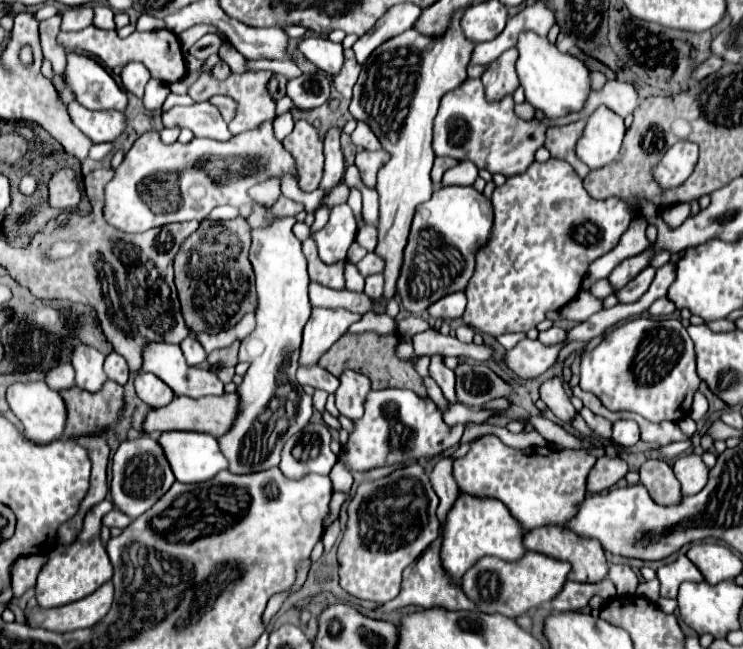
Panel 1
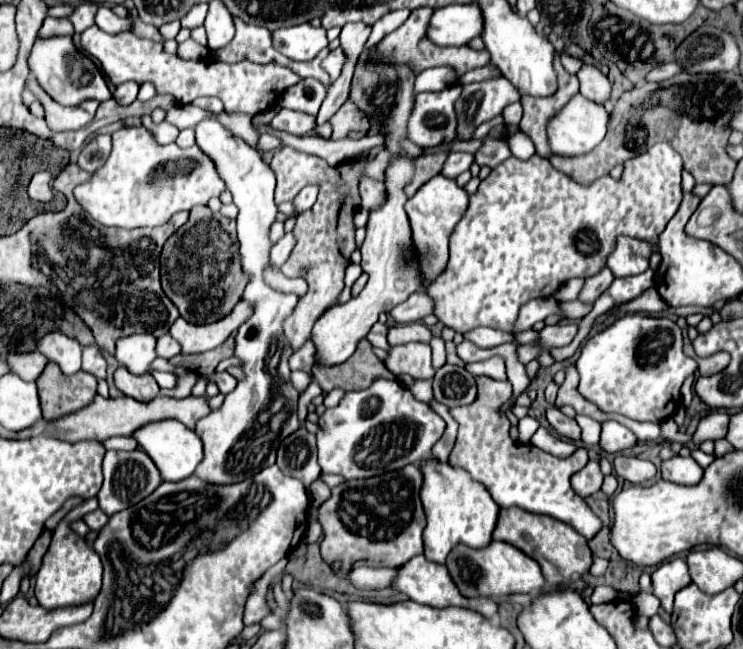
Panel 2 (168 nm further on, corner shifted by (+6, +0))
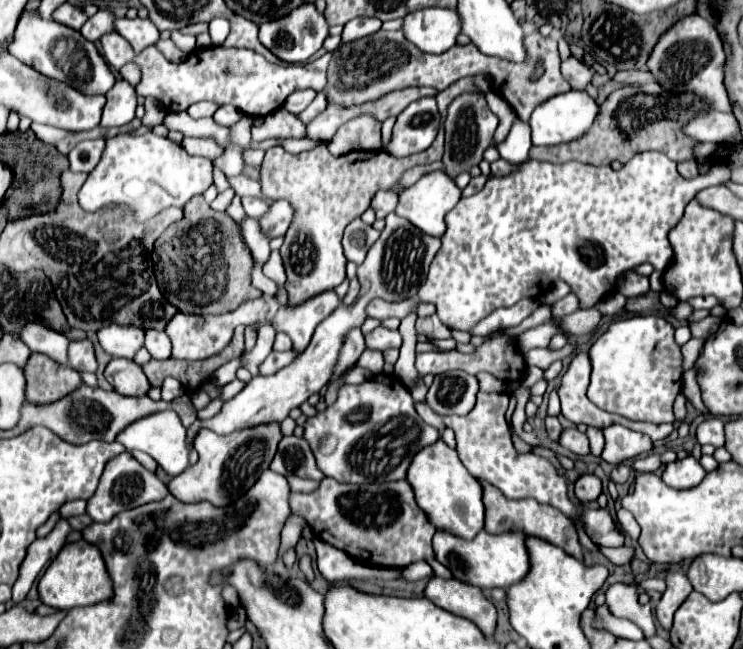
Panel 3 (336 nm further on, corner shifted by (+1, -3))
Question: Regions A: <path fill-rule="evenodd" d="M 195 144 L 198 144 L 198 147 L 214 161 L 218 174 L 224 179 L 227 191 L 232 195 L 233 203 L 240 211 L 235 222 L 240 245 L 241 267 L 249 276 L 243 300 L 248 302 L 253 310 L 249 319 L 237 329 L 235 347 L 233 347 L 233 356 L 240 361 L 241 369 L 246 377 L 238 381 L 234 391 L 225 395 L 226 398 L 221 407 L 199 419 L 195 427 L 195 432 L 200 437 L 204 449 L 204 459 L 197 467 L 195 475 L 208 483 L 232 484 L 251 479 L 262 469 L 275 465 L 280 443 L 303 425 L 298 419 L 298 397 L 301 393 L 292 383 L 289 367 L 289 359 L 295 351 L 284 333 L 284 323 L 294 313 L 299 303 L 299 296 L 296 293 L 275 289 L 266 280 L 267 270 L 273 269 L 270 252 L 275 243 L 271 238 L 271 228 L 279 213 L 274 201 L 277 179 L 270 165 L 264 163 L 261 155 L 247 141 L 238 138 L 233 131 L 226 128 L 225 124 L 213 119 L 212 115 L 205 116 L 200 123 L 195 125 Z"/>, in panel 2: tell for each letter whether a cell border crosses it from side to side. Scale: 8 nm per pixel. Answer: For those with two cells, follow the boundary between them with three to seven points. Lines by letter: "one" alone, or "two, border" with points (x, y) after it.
A: one

